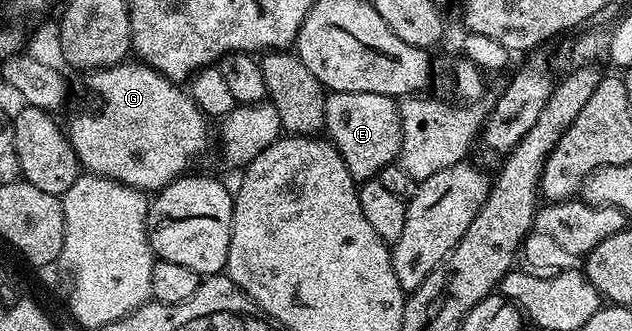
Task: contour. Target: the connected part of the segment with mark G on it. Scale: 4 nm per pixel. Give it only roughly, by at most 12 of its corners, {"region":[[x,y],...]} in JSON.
{"region":[[141,61],[95,70],[68,138],[89,174],[157,193],[208,115]]}

